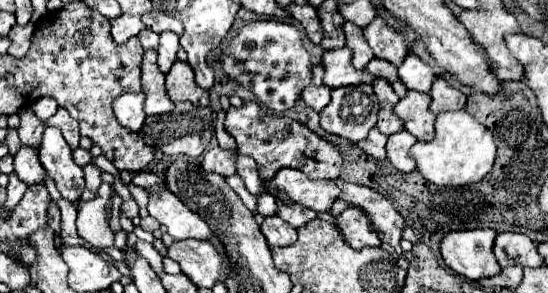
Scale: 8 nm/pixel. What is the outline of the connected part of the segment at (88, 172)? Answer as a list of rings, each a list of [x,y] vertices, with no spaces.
[[[85,164],[85,166],[83,166],[83,172],[85,172],[85,190],[83,190],[83,194],[81,194],[79,202],[77,202],[77,206],[81,206],[83,202],[93,200],[93,198],[97,196],[97,190],[99,190],[101,182],[103,182],[103,180],[101,180],[101,170],[99,170],[97,166]]]

